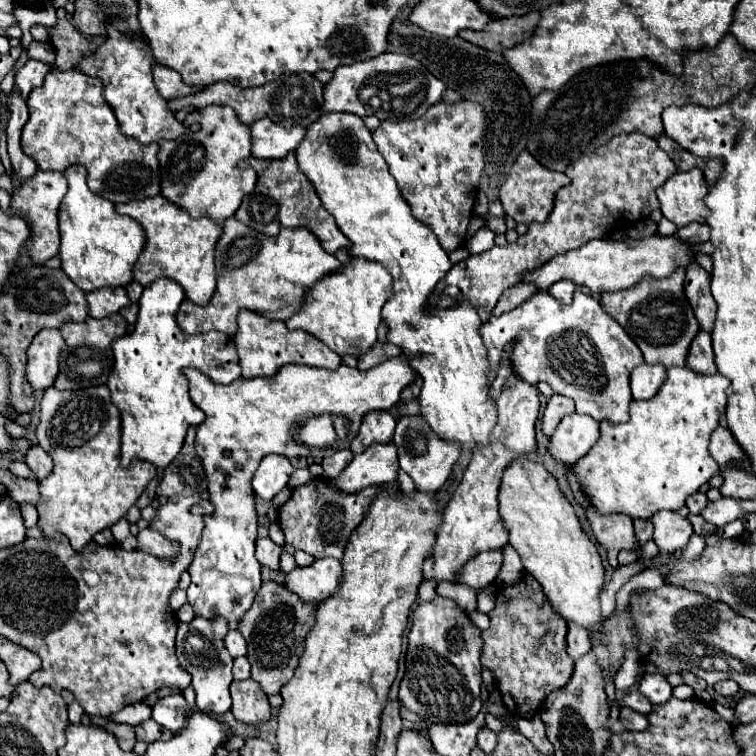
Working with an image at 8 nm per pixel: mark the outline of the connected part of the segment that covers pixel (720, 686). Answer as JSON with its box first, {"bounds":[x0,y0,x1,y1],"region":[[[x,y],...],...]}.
{"bounds":[713,681,739,697],"region":[[[719,681],[713,685],[713,689],[723,697],[733,697],[739,691],[739,687],[733,681]]]}

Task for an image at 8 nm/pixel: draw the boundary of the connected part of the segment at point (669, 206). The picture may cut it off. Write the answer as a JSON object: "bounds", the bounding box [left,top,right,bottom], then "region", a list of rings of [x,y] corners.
{"bounds":[657,169,709,229],"region":[[[699,169],[687,173],[675,173],[663,187],[657,189],[657,199],[661,203],[661,213],[679,229],[689,223],[705,223],[709,209],[705,205],[705,195],[709,187]]]}

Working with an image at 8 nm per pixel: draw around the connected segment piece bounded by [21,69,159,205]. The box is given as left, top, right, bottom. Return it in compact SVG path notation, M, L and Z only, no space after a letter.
M51 69L45 75L45 83L29 93L27 99L29 121L25 123L21 133L21 149L27 151L27 155L37 163L41 171L65 171L69 165L75 163L83 165L87 169L89 189L115 205L159 195L159 161L157 161L159 145L157 143L141 145L135 139L127 139L119 131L115 113L101 97L101 91L103 83L99 83L99 79L91 79L75 69L69 71Z

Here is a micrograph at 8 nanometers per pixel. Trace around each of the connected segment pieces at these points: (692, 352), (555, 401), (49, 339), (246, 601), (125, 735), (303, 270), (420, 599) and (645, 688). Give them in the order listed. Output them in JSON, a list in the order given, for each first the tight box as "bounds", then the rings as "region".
[{"bounds":[685,331,717,375],"region":[[[699,331],[699,335],[693,339],[687,355],[685,367],[689,367],[693,373],[699,375],[713,375],[717,373],[715,361],[713,361],[713,347],[711,347],[711,335],[705,331]]]},{"bounds":[543,395,575,437],"region":[[[551,395],[549,401],[547,401],[547,407],[543,411],[543,433],[547,437],[551,437],[559,425],[559,421],[565,417],[565,415],[571,415],[575,413],[575,403],[569,399],[569,397],[563,397],[563,395]]]},{"bounds":[27,329,63,389],"region":[[[43,329],[35,335],[27,351],[27,381],[33,389],[49,389],[59,373],[59,351],[63,349],[63,337],[59,329]]]},{"bounds":[185,355,415,629],"region":[[[401,355],[363,373],[347,365],[341,365],[337,371],[287,365],[273,377],[241,377],[229,385],[213,383],[195,369],[185,369],[185,377],[189,379],[193,403],[207,415],[197,427],[195,451],[205,469],[209,501],[215,507],[213,515],[205,517],[203,537],[189,565],[191,585],[187,589],[187,599],[195,615],[205,619],[221,615],[229,621],[231,629],[237,629],[237,621],[251,607],[261,587],[261,563],[255,559],[258,515],[251,487],[253,473],[261,459],[269,453],[279,453],[289,459],[325,457],[333,449],[309,449],[295,441],[299,421],[323,413],[341,415],[349,419],[347,439],[353,439],[363,415],[369,411],[389,411],[399,401],[403,387],[413,383],[415,371],[409,359]]]},{"bounds":[105,723,137,751],"region":[[[107,723],[105,729],[107,729],[109,733],[115,735],[117,743],[119,743],[119,747],[121,747],[123,751],[133,751],[133,745],[137,743],[137,739],[135,739],[135,731],[133,731],[131,725],[123,725],[123,723]]]},{"bounds":[175,217,341,335],"region":[[[235,217],[223,221],[221,237],[215,245],[217,289],[205,307],[183,301],[175,319],[185,333],[207,333],[211,329],[233,335],[237,331],[239,309],[257,311],[267,319],[285,321],[303,303],[303,293],[321,277],[335,271],[341,263],[323,251],[317,237],[307,229],[281,229],[279,235],[267,237],[247,229]]]},{"bounds":[417,581,435,603],"region":[[[423,581],[419,585],[419,595],[417,595],[417,603],[425,603],[431,601],[435,597],[435,581]]]},{"bounds":[639,673,673,703],"region":[[[645,673],[639,681],[639,691],[645,695],[651,703],[665,703],[673,695],[673,687],[667,683],[667,679],[659,673]]]}]

